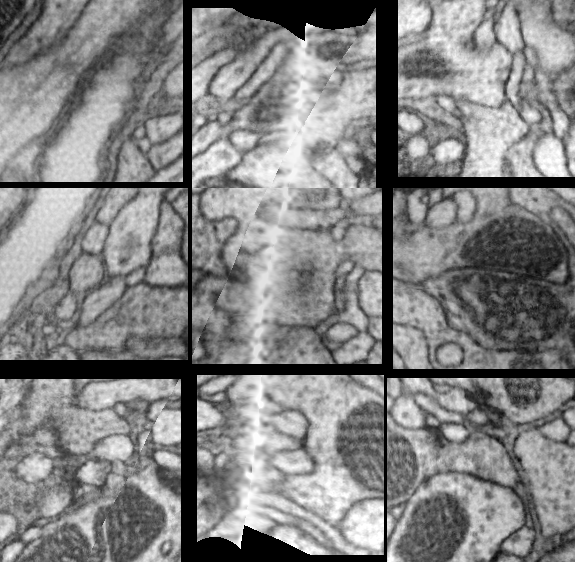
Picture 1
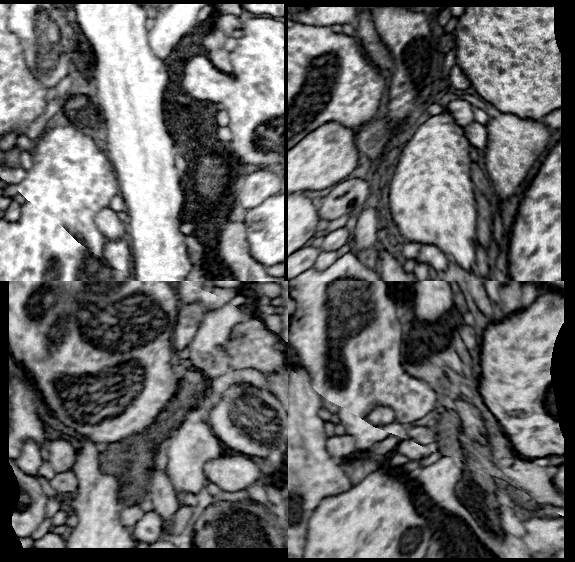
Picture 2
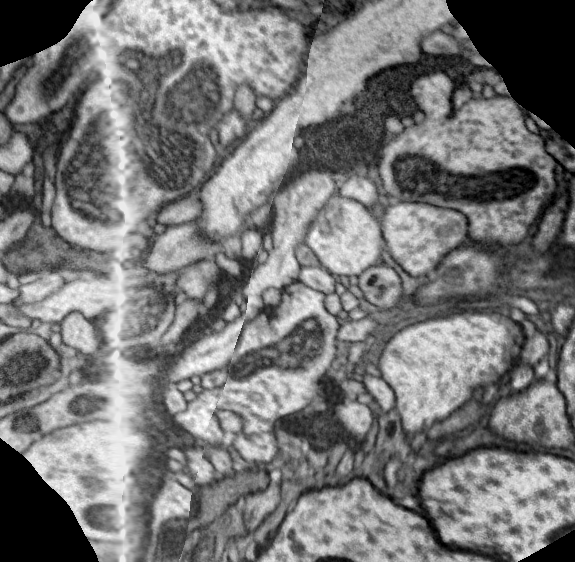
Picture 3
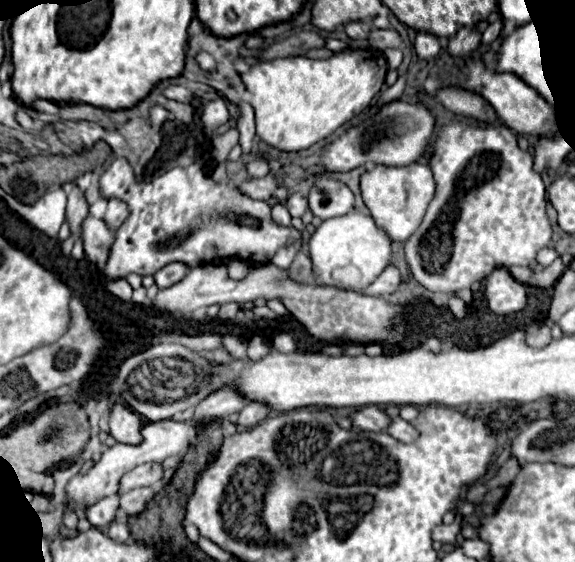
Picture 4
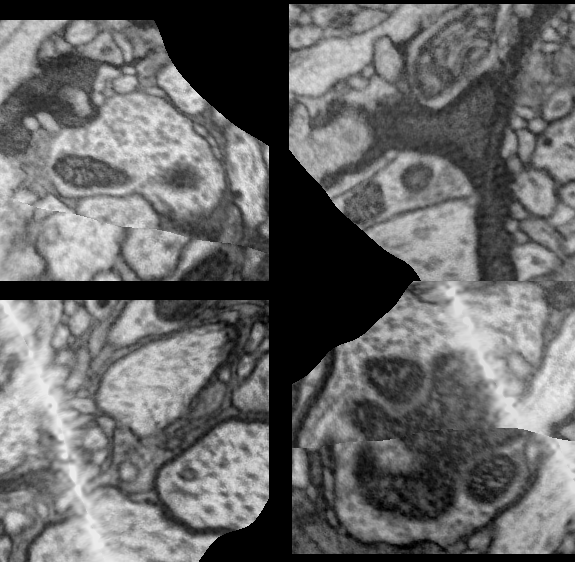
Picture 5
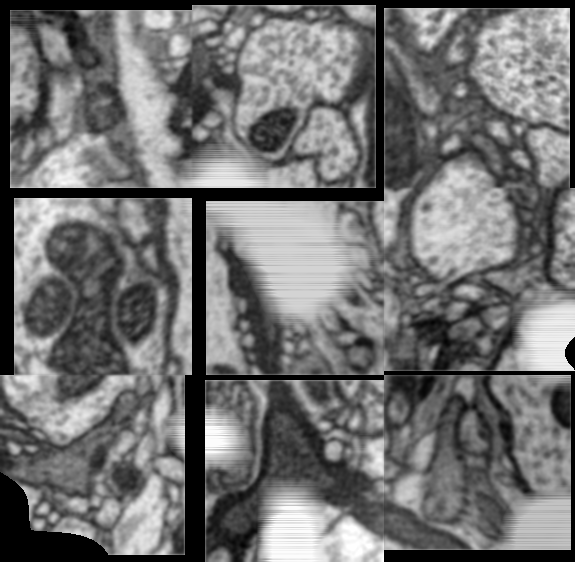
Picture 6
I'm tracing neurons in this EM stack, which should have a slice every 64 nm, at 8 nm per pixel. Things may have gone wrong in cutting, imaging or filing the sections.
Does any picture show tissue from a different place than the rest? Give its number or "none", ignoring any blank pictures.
1

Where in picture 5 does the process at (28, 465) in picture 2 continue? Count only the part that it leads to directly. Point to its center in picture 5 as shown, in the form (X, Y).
(300, 476)

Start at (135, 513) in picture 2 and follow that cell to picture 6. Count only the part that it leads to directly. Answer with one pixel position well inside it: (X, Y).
(77, 504)

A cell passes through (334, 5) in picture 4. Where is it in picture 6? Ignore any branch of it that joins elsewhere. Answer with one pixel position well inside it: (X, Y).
(556, 155)

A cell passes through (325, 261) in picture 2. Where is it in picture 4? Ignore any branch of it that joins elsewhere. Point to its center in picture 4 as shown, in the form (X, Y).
(278, 213)

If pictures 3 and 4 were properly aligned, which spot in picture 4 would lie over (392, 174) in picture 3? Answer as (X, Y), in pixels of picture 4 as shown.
(423, 265)

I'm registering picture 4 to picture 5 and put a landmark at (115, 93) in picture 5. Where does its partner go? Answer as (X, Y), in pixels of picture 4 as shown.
(532, 259)

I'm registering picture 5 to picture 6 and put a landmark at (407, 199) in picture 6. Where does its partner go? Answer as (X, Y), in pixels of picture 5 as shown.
(152, 336)

